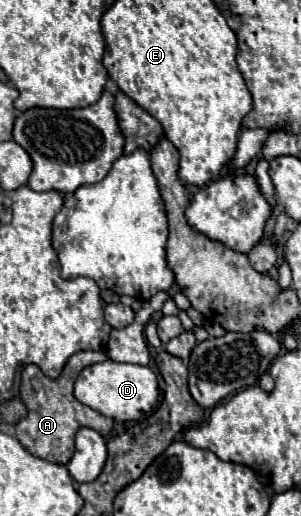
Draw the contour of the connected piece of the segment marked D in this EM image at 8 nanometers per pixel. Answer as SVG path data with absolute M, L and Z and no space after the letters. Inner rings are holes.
M105 359L101 363L85 367L79 373L79 377L75 379L75 397L83 405L103 413L105 417L111 417L115 421L135 421L143 419L157 405L159 385L155 373L149 367Z

